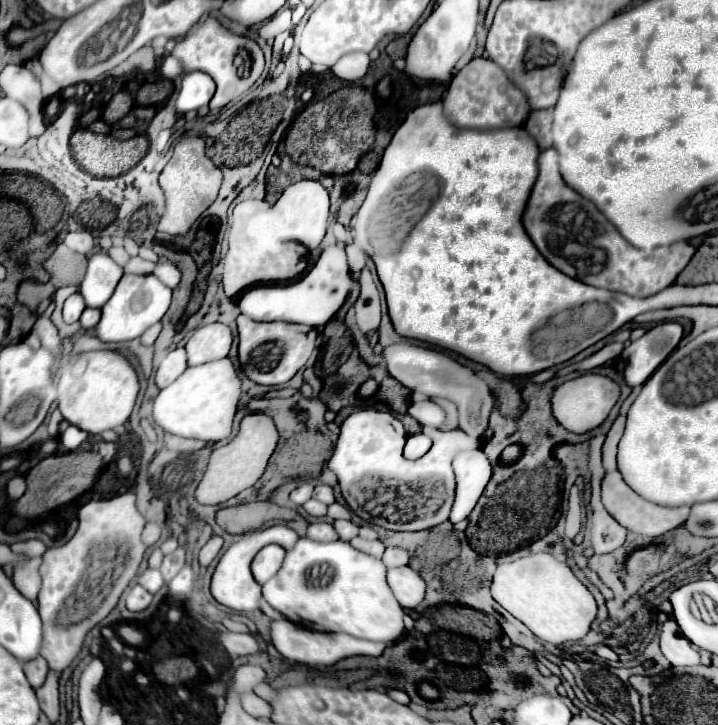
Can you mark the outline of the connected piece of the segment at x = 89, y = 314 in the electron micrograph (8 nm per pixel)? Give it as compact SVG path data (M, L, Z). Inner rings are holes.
M86 308L84 314L80 316L80 326L82 326L84 330L88 330L88 328L94 328L94 326L98 324L98 320L100 320L100 310L96 310L96 308Z

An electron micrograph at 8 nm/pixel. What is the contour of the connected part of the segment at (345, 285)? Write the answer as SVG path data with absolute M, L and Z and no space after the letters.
M328 246L316 266L300 280L288 282L288 284L264 284L264 286L252 286L248 288L240 300L238 308L244 316L256 320L256 322L296 322L306 326L324 326L344 304L348 292L350 292L352 276L348 268L346 254L342 254L336 246Z

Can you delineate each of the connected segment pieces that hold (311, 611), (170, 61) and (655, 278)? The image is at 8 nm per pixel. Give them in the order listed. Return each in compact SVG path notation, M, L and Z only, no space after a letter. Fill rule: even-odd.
M302 538L294 550L288 550L278 574L262 586L262 596L288 620L310 630L342 632L386 644L404 634L402 616L406 612L386 584L386 566L382 560L354 550L348 542L322 544ZM316 564L324 566L314 572Z
M166 56L164 58L164 62L162 62L162 74L166 76L166 78L176 78L176 76L180 76L182 74L182 66L180 66L180 62L176 60L176 58L172 58L172 56Z
M552 148L542 150L538 156L538 178L530 192L522 224L540 254L566 276L596 288L616 290L636 298L648 298L674 284L676 276L696 252L688 242L676 242L656 250L638 250L618 234L618 230L598 208L594 228L594 204L582 198L562 180L558 170L558 154Z

